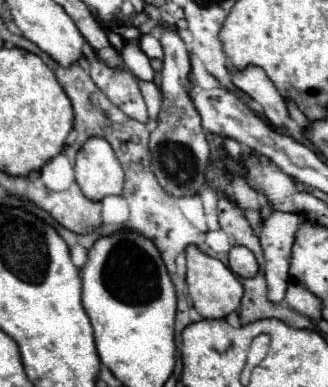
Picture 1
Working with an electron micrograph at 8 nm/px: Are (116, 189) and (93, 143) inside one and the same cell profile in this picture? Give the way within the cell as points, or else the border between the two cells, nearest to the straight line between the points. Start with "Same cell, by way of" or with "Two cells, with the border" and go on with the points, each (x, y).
Same cell, by way of (112, 179)

